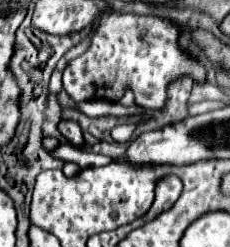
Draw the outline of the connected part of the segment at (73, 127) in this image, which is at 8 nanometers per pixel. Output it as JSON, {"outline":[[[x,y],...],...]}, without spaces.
{"outline":[[[63,119],[63,121],[59,121],[57,129],[59,129],[59,133],[61,133],[71,145],[75,145],[75,147],[83,147],[83,145],[85,145],[83,133],[81,133],[81,127],[79,127],[77,121],[71,121],[71,119],[65,121],[65,119]]]}

